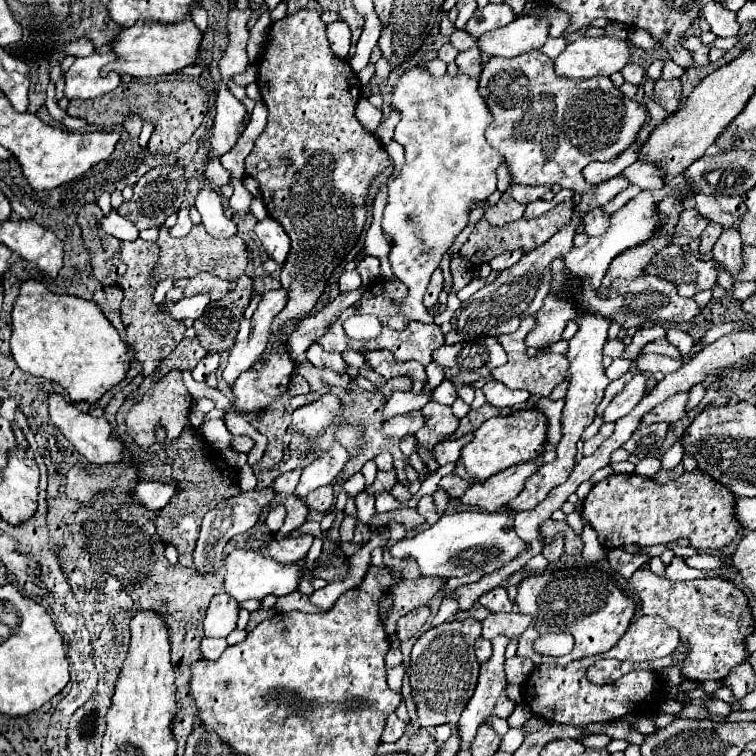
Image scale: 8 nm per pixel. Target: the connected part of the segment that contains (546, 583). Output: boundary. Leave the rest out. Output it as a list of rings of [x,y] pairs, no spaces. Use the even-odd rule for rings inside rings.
[[[571,567],[571,569],[559,569],[553,573],[537,573],[525,577],[517,587],[515,605],[519,613],[531,615],[531,625],[527,631],[519,637],[517,655],[531,657],[535,665],[567,665],[573,659],[591,657],[597,653],[605,653],[611,647],[617,645],[617,641],[627,631],[627,625],[631,623],[637,605],[633,597],[629,597],[623,589],[617,587],[615,579],[595,567]],[[547,631],[565,631],[575,637],[575,647],[565,657],[543,657],[533,651],[535,639],[545,635]]]

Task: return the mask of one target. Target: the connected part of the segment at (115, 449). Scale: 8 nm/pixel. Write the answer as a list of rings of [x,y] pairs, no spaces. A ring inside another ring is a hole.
[[[53,393],[49,397],[49,415],[51,415],[51,421],[59,427],[59,431],[75,445],[75,449],[89,461],[89,463],[95,463],[95,465],[107,465],[107,463],[119,463],[123,459],[123,443],[117,441],[113,435],[111,435],[111,425],[107,423],[105,417],[91,417],[91,415],[85,415],[81,413],[73,403],[65,401],[61,395]]]

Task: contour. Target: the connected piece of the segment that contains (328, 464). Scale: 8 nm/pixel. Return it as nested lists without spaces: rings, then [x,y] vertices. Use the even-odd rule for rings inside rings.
[[[333,441],[331,449],[327,451],[325,457],[315,459],[313,463],[309,463],[303,469],[303,475],[301,475],[301,481],[295,489],[295,495],[305,499],[307,493],[315,491],[317,487],[329,485],[341,473],[341,469],[345,467],[347,461],[349,461],[347,449],[343,449],[343,445],[339,441]]]

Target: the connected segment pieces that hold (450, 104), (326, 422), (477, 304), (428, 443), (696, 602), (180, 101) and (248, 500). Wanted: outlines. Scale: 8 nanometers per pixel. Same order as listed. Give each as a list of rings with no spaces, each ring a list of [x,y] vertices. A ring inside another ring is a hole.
[[[413,65],[405,69],[393,87],[391,95],[393,107],[401,113],[401,121],[395,127],[393,139],[405,147],[405,165],[397,177],[387,187],[387,205],[383,211],[383,233],[391,241],[389,263],[393,275],[403,281],[409,295],[401,301],[399,315],[389,319],[389,329],[403,331],[413,319],[431,323],[433,317],[427,315],[423,305],[423,295],[427,291],[433,271],[439,267],[445,251],[453,245],[455,237],[467,227],[471,205],[485,201],[497,189],[497,167],[503,163],[503,155],[497,153],[485,139],[485,131],[491,125],[491,111],[485,99],[479,95],[477,79],[465,73],[433,77],[427,69]]]
[[[327,393],[319,401],[305,405],[293,413],[293,429],[305,437],[323,435],[337,413],[341,413],[341,403],[335,395]]]
[[[617,175],[617,177],[609,179],[609,181],[599,183],[595,187],[595,191],[585,193],[581,197],[581,203],[575,205],[569,225],[561,227],[545,245],[541,245],[541,247],[533,249],[531,253],[523,255],[519,259],[519,263],[515,263],[513,267],[501,271],[501,275],[493,283],[487,283],[473,297],[469,297],[467,301],[461,303],[461,307],[451,317],[451,331],[445,333],[445,345],[459,343],[459,341],[471,341],[475,337],[485,337],[485,335],[495,335],[497,337],[497,335],[503,335],[503,333],[511,333],[511,331],[515,331],[519,327],[521,319],[535,315],[541,309],[545,295],[551,291],[551,261],[559,259],[559,257],[565,257],[571,251],[573,237],[577,233],[579,221],[591,209],[611,201],[627,185],[629,185],[629,181],[623,175]]]
[[[429,401],[423,409],[427,413],[425,425],[415,433],[417,445],[423,447],[433,457],[433,447],[455,433],[459,419],[451,413],[451,407]]]
[[[637,569],[631,585],[643,605],[645,615],[659,615],[675,627],[681,639],[689,641],[689,653],[683,663],[683,675],[691,681],[707,681],[709,677],[727,677],[729,671],[747,661],[749,651],[745,639],[751,635],[753,617],[745,593],[735,583],[721,577],[703,577],[691,581],[671,581]]]
[[[161,79],[161,81],[129,81],[121,83],[119,89],[95,97],[95,101],[71,99],[67,107],[67,115],[85,119],[93,125],[113,127],[121,125],[127,113],[141,115],[143,121],[155,123],[155,131],[151,135],[151,153],[173,153],[177,151],[201,125],[203,117],[209,109],[207,89],[199,85],[195,79]]]
[[[267,487],[267,489],[261,489],[261,491],[239,493],[237,497],[221,501],[217,507],[213,507],[203,517],[203,523],[201,523],[201,535],[199,535],[199,541],[197,541],[197,547],[195,547],[195,569],[201,575],[217,575],[217,571],[223,567],[221,561],[223,561],[225,543],[231,537],[235,537],[237,533],[249,531],[259,521],[259,515],[261,515],[263,507],[273,503],[275,499],[277,499],[277,493],[271,487]]]

